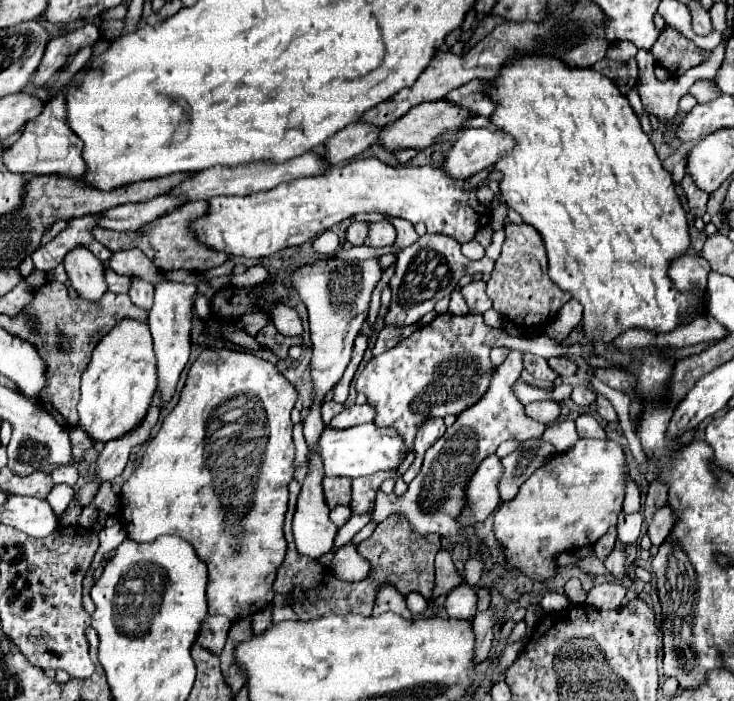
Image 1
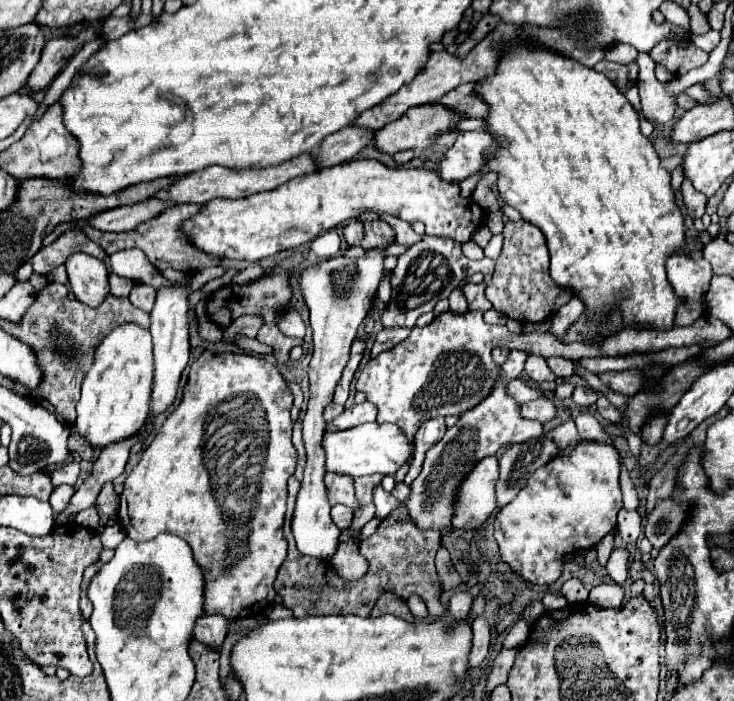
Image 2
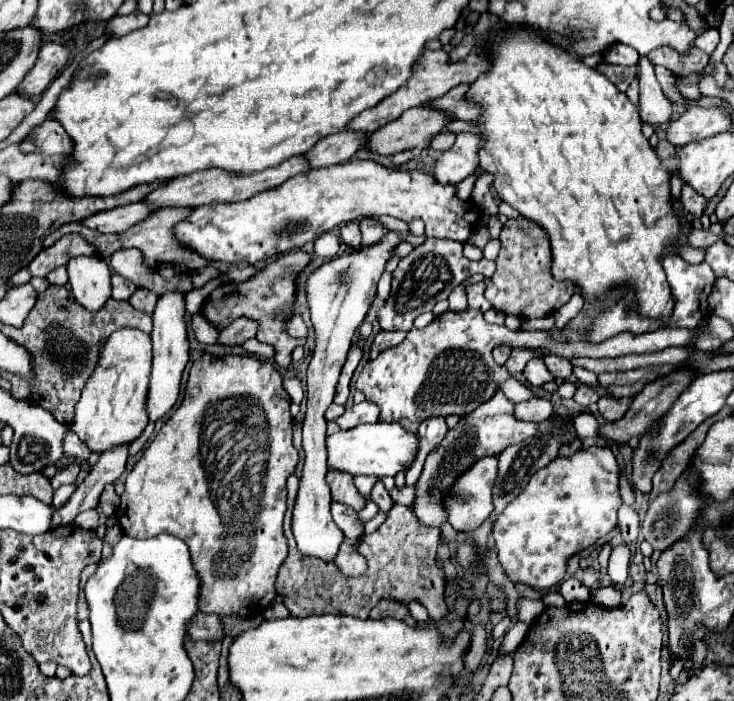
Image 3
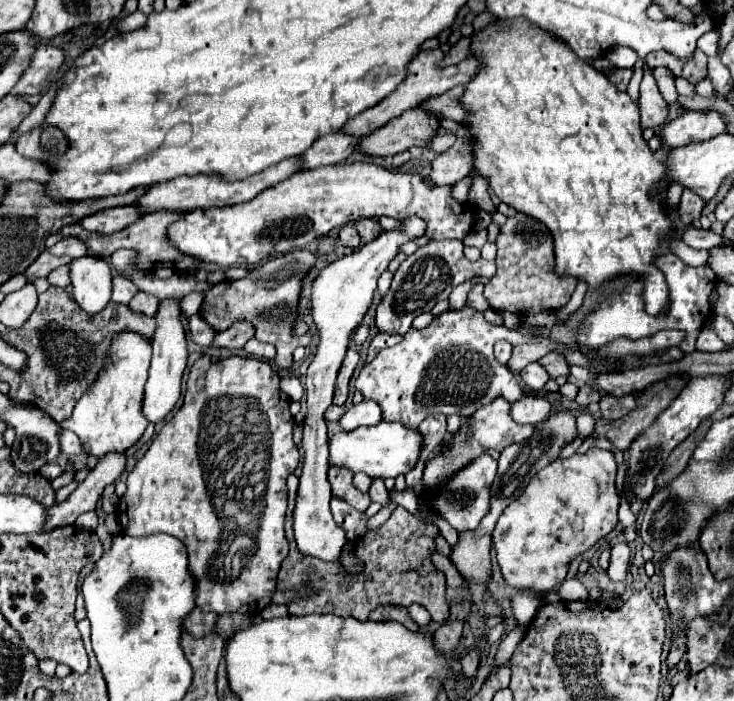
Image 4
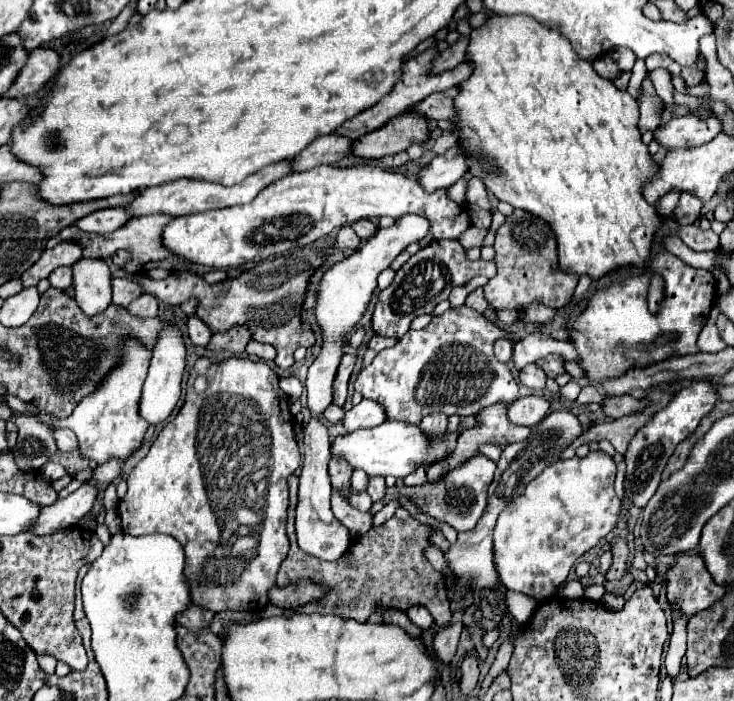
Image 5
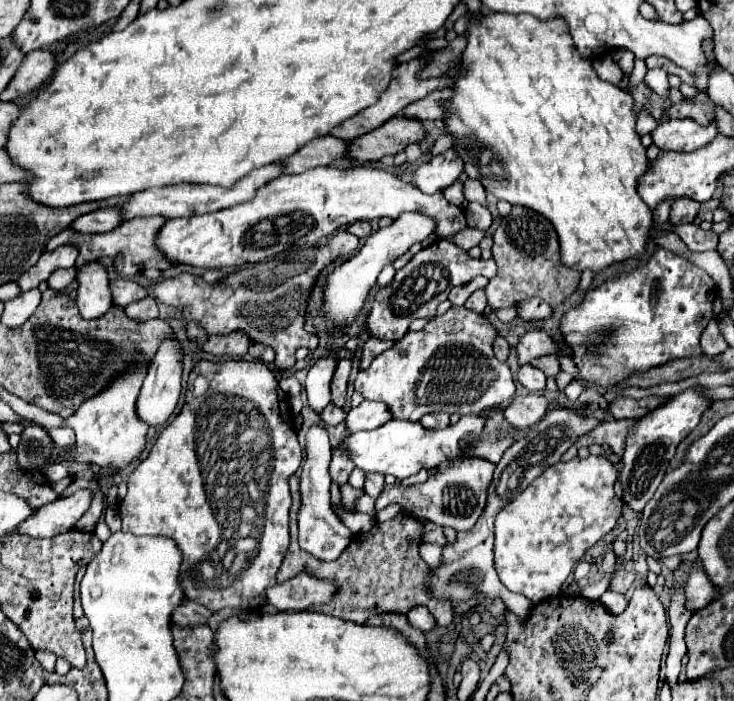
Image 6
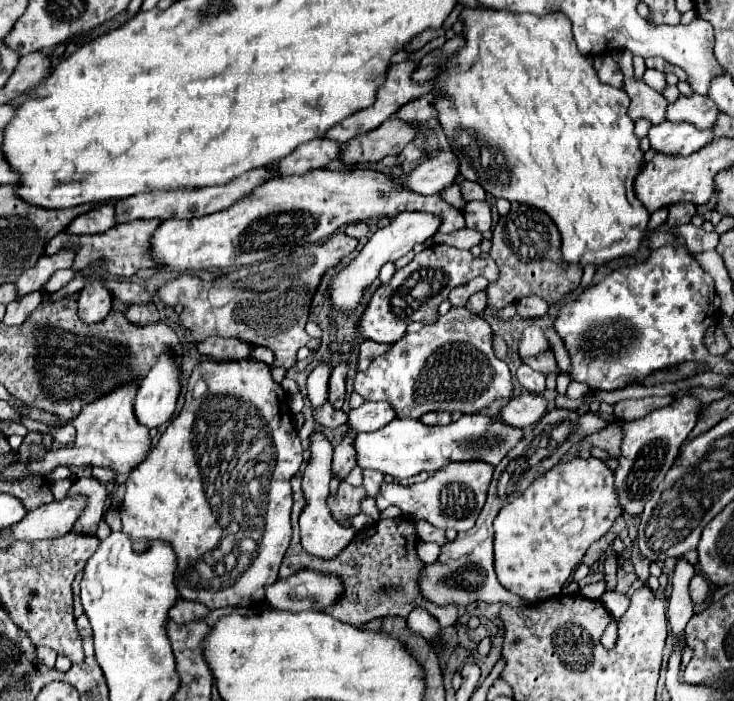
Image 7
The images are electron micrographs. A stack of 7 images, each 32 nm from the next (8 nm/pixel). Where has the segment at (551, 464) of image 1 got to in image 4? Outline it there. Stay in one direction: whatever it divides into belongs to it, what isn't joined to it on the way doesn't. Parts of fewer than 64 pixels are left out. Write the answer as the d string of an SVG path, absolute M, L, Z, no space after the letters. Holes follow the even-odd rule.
M590 448L586 454L574 454L572 458L558 458L550 466L542 468L530 480L526 490L506 506L496 522L496 534L492 534L492 538L498 564L510 586L534 592L550 592L552 588L558 588L566 578L570 560L616 528L616 514L620 506L620 496L616 492L616 468L614 454L600 448Z

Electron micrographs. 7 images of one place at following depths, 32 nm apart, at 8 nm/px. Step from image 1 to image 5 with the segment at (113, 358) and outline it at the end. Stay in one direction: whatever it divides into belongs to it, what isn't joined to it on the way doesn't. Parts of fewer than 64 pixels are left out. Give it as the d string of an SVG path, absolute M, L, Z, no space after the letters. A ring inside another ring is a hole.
M128 336L122 338L120 358L118 358L114 370L110 370L110 374L106 374L106 378L102 378L102 382L98 384L98 390L94 390L94 394L88 394L86 398L82 398L82 402L78 402L78 406L74 408L72 414L65 419L58 419L46 414L33 404L24 402L10 394L6 394L4 400L14 412L34 414L42 422L46 422L54 428L72 429L80 440L80 454L96 460L98 464L106 462L110 456L126 460L134 450L140 448L144 432L148 428L148 422L138 414L138 402L142 396L142 384L148 374L150 358L152 358L152 350L142 346L142 342L138 342L138 338L128 338Z

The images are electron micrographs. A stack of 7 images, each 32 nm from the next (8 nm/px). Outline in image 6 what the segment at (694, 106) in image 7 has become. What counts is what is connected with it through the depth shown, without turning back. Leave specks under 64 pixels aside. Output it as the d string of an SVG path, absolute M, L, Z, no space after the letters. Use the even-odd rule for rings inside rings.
M700 94L694 100L672 104L668 114L670 118L694 118L700 124L708 124L714 118L714 102L706 94Z

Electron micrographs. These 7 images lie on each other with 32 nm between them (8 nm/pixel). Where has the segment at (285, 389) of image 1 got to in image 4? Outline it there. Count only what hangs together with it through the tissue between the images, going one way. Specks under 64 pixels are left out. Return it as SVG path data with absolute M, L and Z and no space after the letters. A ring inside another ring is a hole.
M202 356L194 362L190 368L188 376L188 388L184 396L182 408L174 414L170 422L164 424L164 428L158 432L158 436L152 440L148 452L136 462L134 470L128 474L126 480L126 494L120 500L118 506L118 520L120 528L130 534L130 536L152 536L158 532L166 532L176 536L186 544L188 558L190 558L190 572L196 578L196 606L206 612L216 612L216 614L226 614L226 612L250 612L258 614L262 612L270 602L276 592L276 574L280 570L282 560L288 554L288 540L284 536L284 516L286 516L286 478L296 470L300 462L298 448L292 442L292 428L294 420L288 410L290 398L280 390L280 376L278 372L266 362L266 360L256 360L256 358L242 358L242 356L228 356L224 360L212 362L210 356ZM198 378L204 378L202 390L196 388Z

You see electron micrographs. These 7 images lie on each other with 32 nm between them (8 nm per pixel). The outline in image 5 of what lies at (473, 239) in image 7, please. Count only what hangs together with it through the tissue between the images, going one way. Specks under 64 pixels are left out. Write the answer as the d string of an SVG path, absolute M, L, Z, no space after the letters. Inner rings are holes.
M470 226L458 240L464 248L472 248L472 246L478 246L482 248L484 244L484 236L486 236L486 230L484 228L476 228L476 226Z

